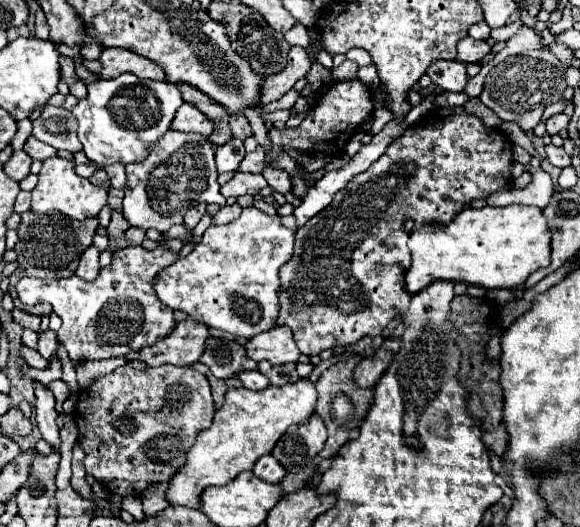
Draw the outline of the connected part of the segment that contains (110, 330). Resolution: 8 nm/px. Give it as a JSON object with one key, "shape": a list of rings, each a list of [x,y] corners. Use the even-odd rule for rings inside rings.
{"shape":[[[161,245],[155,251],[127,247],[117,251],[111,265],[103,267],[99,277],[91,283],[77,275],[71,275],[69,279],[55,279],[51,283],[23,277],[17,283],[17,295],[27,305],[37,301],[53,305],[53,311],[63,319],[57,337],[65,345],[73,363],[119,357],[157,343],[161,337],[171,333],[171,327],[175,327],[173,309],[161,303],[151,285],[155,273],[171,265],[175,259],[177,255]]]}

